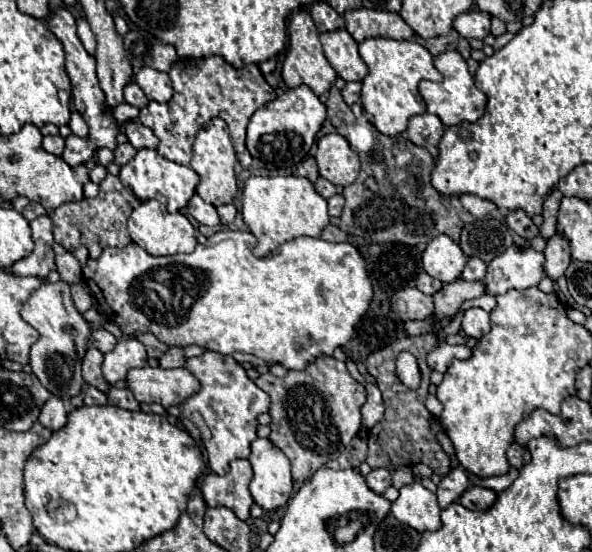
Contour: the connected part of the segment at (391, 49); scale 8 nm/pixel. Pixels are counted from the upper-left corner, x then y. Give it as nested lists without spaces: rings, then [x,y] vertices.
[[[375,37],[365,39],[358,47],[361,59],[369,67],[369,75],[363,79],[363,91],[361,91],[361,103],[365,111],[373,115],[373,125],[383,135],[399,135],[407,129],[407,121],[415,115],[421,115],[427,111],[425,101],[421,99],[417,85],[423,79],[429,81],[441,81],[443,75],[433,65],[433,55],[415,41],[397,41],[387,37]]]

